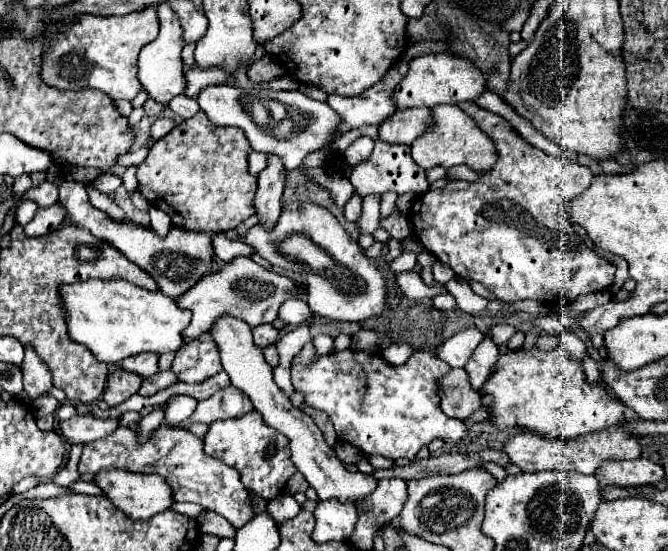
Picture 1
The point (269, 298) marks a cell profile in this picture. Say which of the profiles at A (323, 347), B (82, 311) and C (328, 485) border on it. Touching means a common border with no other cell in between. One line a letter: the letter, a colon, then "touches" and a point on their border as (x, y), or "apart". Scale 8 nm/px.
A: apart
B: touches (189, 321)
C: touches (231, 316)

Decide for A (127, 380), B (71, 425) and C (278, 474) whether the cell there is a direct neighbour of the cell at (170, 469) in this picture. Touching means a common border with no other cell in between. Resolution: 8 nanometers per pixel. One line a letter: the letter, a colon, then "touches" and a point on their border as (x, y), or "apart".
A: apart
B: touches (103, 437)
C: touches (225, 464)

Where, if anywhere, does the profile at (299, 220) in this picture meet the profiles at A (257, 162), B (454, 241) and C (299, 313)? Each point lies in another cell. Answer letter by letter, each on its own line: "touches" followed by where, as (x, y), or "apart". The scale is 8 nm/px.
A: apart
B: apart
C: touches (309, 306)

